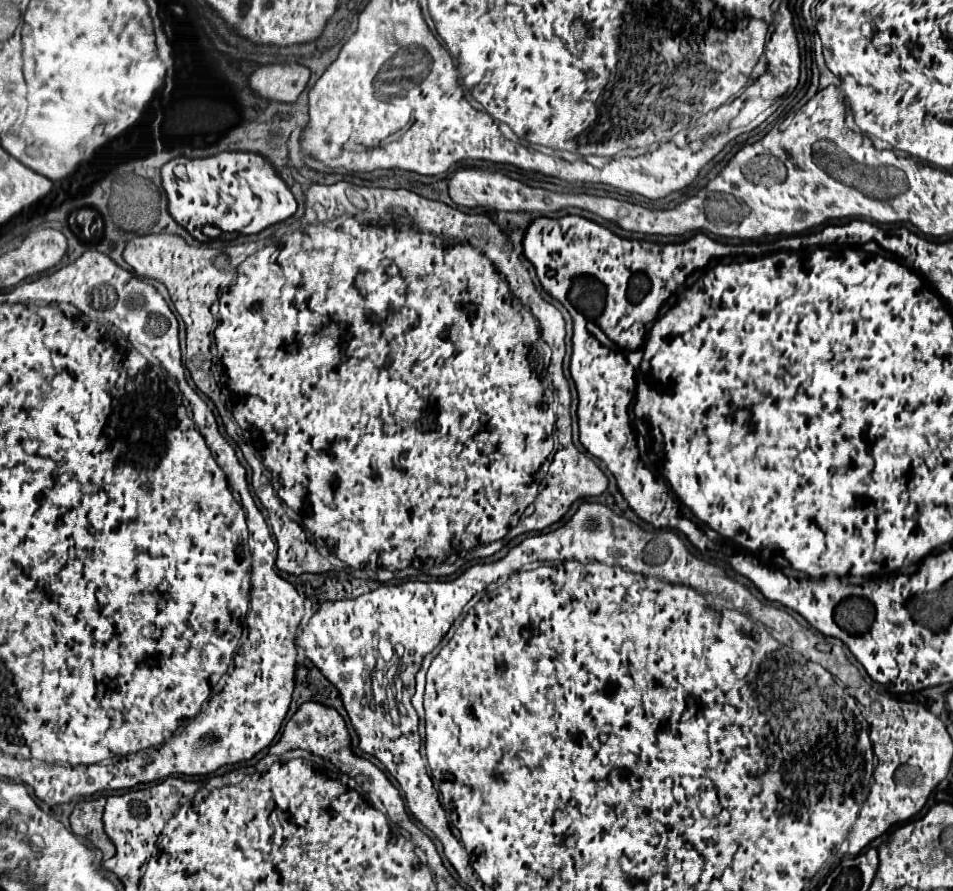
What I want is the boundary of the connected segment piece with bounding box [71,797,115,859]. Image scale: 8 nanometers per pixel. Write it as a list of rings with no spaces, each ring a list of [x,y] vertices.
[[[105,797],[79,801],[71,813],[71,829],[75,835],[81,835],[87,841],[91,841],[103,853],[103,859],[109,859],[113,857],[115,847],[103,831],[103,823],[101,823],[103,807],[105,807]]]

